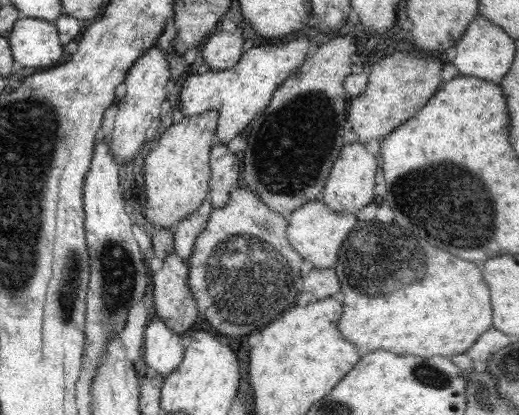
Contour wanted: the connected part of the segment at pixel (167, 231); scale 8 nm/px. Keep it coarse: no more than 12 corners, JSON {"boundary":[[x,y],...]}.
{"boundary":[[218,113],[160,131],[144,157],[151,254],[205,200]]}

